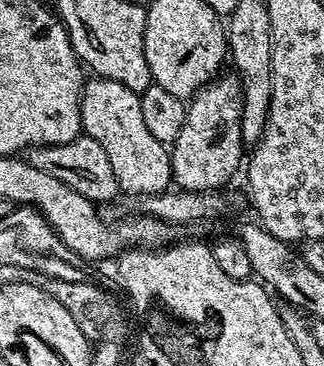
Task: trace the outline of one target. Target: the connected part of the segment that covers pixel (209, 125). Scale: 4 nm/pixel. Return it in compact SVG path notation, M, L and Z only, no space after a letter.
M220 75L190 98L184 125L169 149L171 176L174 184L180 185L180 190L188 193L219 191L238 169L240 172L245 161L245 142L241 135L242 115L243 78L238 75Z

